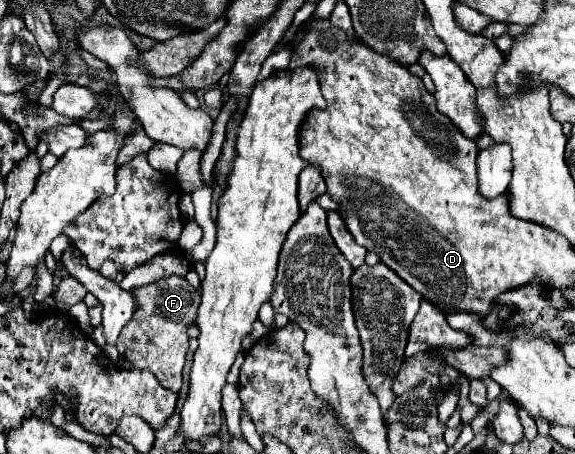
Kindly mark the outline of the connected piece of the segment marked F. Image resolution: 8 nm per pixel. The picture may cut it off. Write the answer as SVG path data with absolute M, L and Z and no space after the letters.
M169 276L157 284L141 286L133 290L139 308L131 322L121 330L117 338L117 350L123 360L129 360L135 368L147 368L155 374L161 386L179 392L181 390L181 370L189 350L187 328L197 318L199 290L189 286L181 276Z

